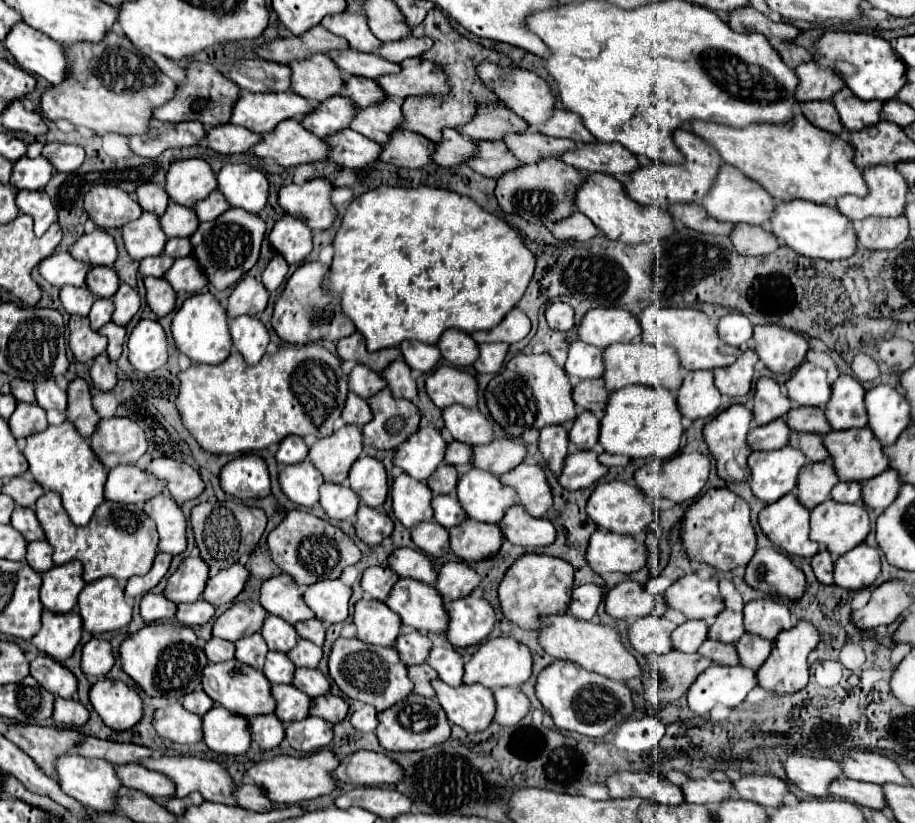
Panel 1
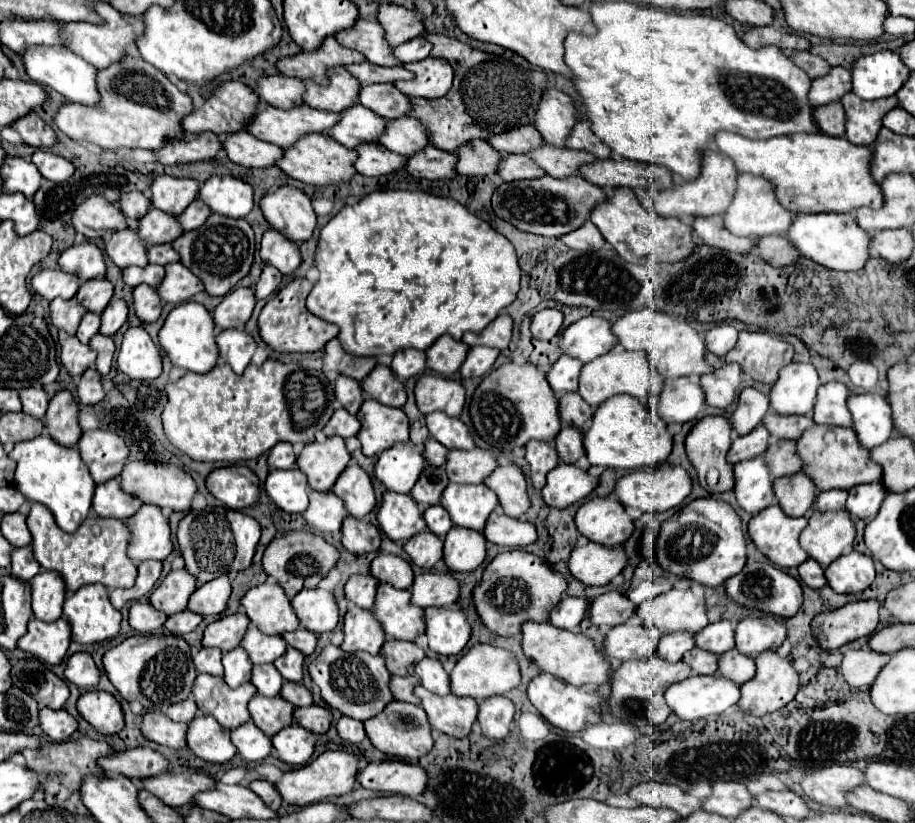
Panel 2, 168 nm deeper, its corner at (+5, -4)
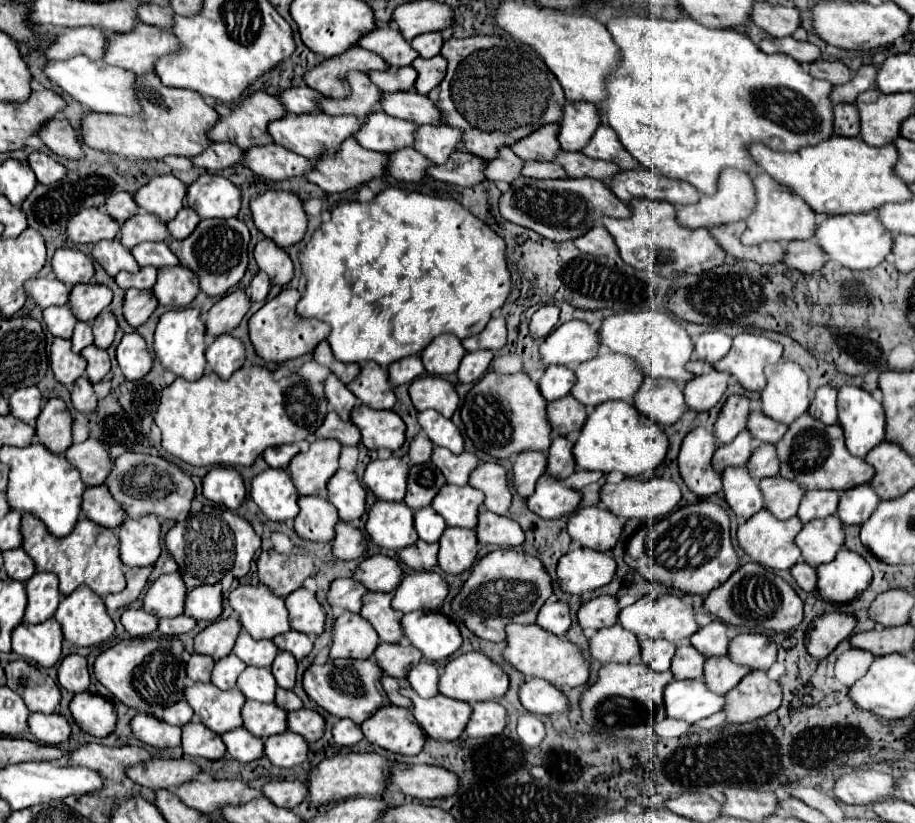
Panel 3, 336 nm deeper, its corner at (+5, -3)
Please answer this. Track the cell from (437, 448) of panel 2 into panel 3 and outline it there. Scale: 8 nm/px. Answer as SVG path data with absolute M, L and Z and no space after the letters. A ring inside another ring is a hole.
M419 433L419 435L411 441L407 455L409 455L409 461L415 465L415 463L425 463L425 461L429 461L431 453L433 453L433 445L431 445L429 437L427 437L425 433Z

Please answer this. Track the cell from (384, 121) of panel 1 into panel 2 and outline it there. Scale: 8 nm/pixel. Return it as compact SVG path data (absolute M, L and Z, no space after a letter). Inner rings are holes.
M403 116L385 124L383 134L379 136L379 144L395 154L409 156L417 150L423 150L429 144L429 140L423 124L417 118Z

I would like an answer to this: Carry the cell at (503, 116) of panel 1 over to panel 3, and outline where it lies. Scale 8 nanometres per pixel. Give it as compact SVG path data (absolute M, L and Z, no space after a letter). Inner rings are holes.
M549 123L543 125L541 129L533 131L529 137L523 141L517 141L511 145L511 149L523 159L523 161L555 161L559 155L559 141L557 141L559 125Z

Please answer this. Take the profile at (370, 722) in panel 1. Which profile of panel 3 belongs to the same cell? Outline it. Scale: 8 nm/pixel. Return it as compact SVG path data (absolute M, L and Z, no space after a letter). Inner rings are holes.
M339 719L333 727L333 741L341 747L357 745L363 739L363 733L359 725L355 725L351 719Z

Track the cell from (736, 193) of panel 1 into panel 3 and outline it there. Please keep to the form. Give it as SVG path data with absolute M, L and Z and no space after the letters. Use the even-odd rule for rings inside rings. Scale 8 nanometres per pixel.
M759 173L753 179L757 191L757 207L753 209L751 217L747 219L747 231L743 233L741 241L747 245L763 243L763 241L797 241L797 239L811 239L817 229L817 215L809 209L809 205L785 185L775 183L767 173Z

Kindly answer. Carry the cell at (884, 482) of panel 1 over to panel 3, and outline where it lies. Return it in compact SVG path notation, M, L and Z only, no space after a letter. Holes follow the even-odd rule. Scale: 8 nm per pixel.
M863 483L855 489L847 489L847 493L841 493L837 517L843 521L843 525L861 525L871 517L877 505L879 497L875 497L875 491L869 483Z

